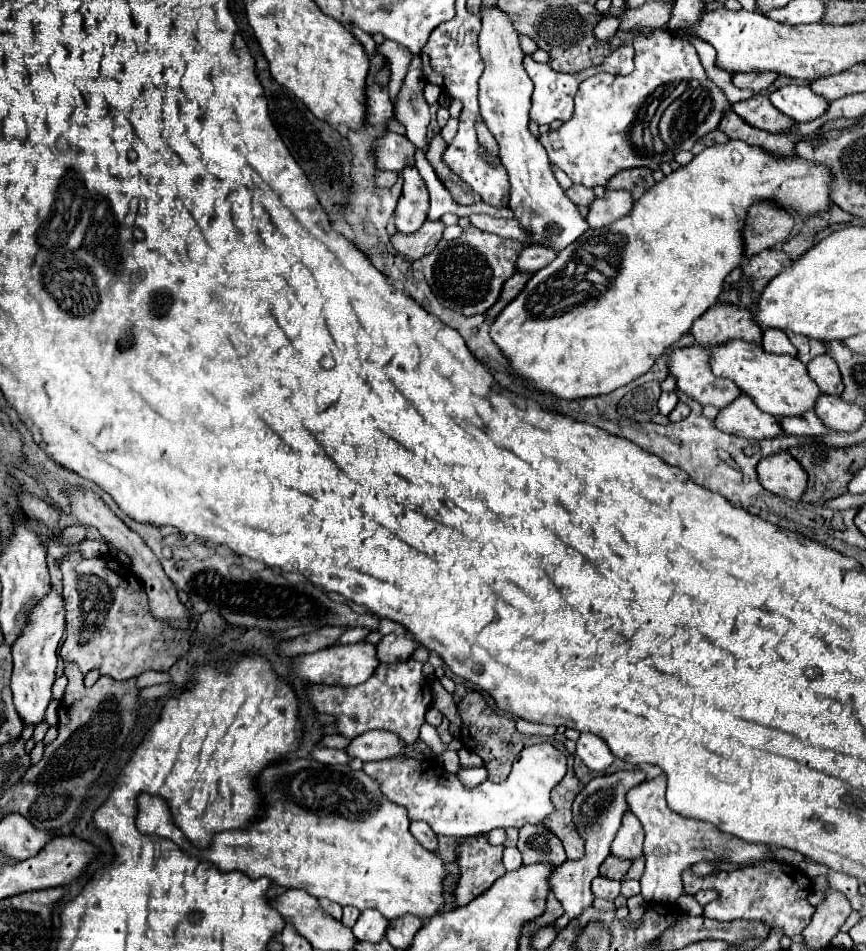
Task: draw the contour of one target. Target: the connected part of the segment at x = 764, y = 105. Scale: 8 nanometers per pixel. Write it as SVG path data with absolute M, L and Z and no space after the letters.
M753 96L743 102L733 104L733 112L739 114L747 124L767 130L767 132L789 132L789 128L795 124L785 114L779 114L775 106L771 106L767 96Z

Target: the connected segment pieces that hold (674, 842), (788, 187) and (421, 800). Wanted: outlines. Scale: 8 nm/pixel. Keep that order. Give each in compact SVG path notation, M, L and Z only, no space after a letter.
M661 774L653 780L645 780L639 786L631 788L627 794L629 810L639 818L645 830L645 874L641 882L641 896L645 902L657 904L675 904L677 898L683 894L683 880L681 874L689 866L701 860L723 860L733 864L751 864L765 858L771 858L771 848L767 844L749 844L735 836L719 832L709 822L689 820L681 814L675 814L665 800L667 790L667 776Z
M729 140L725 144L715 144L705 148L701 154L697 154L687 166L677 168L675 172L671 172L669 176L665 176L661 182L657 182L651 190L647 190L633 206L631 214L623 216L621 220L611 222L605 228L597 228L597 230L587 230L583 236L579 236L573 244L569 244L565 250L561 250L557 254L557 258L541 268L539 272L535 272L529 282L525 284L525 288L519 292L519 296L509 302L501 314L495 318L495 322L491 324L491 338L497 342L499 350L503 350L503 356L507 358L511 370L515 370L515 374L523 380L529 380L535 384L535 388L539 392L551 394L555 398L561 400L579 400L579 398L589 398L589 396L601 396L601 394L611 394L613 390L633 382L635 378L643 376L653 364L655 360L669 348L673 346L683 334L689 332L691 324L709 308L717 302L721 290L723 290L723 280L725 276L739 266L741 258L743 258L743 240L741 240L741 228L745 222L745 214L749 210L751 204L755 202L773 202L779 208L787 210L787 212L799 212L803 216L811 214L819 214L823 210L827 210L827 206L831 206L831 172L825 166L815 166L815 162L807 162L801 156L793 158L777 158L775 154L759 148L759 146L749 146L743 140Z
M543 742L543 744L535 744L525 748L513 764L513 770L509 774L509 778L505 782L491 782L485 780L475 788L467 788L457 774L447 772L443 768L443 764L437 758L429 758L429 760L417 760L417 758L409 758L405 754L399 754L395 758L387 758L387 760L377 760L377 762L367 762L363 766L363 772L371 778L377 778L379 782L379 790L385 794L385 798L389 798L391 802L407 808L409 812L409 820L423 820L427 822L435 834L441 836L453 836L453 838L465 838L465 836L479 836L479 834L487 834L493 828L521 828L525 824L539 824L543 822L551 812L553 812L553 804L549 800L549 792L563 780L563 776L567 774L567 758L563 752L559 752L553 744Z

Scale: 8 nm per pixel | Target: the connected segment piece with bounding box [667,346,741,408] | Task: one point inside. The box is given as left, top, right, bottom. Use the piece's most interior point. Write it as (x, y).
(689, 366)

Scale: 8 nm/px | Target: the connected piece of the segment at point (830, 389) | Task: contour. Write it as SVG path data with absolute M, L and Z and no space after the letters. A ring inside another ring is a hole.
M817 356L807 364L809 376L813 382L817 382L817 386L821 388L823 394L833 394L833 396L841 396L843 392L843 382L841 382L841 374L837 368L837 362L829 356Z

